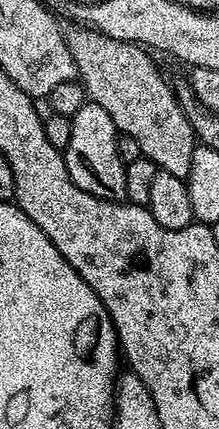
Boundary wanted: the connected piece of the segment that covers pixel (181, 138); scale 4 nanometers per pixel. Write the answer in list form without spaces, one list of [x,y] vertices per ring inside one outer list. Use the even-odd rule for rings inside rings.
[[[79,25],[67,28],[65,39],[87,98],[106,110],[119,134],[130,136],[137,142],[145,158],[157,168],[185,180],[198,140],[177,101],[173,86],[168,85],[150,59],[151,54],[139,44],[118,41]]]

